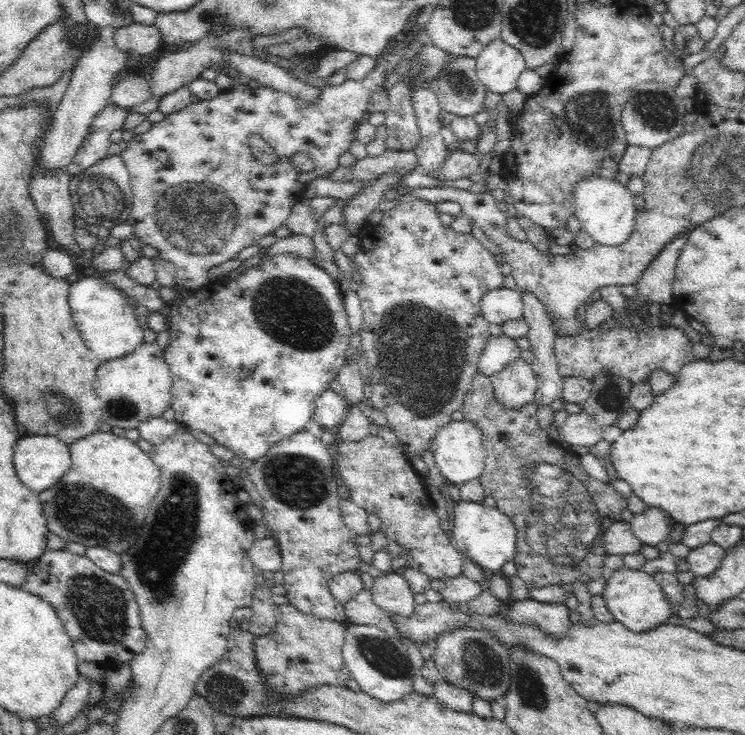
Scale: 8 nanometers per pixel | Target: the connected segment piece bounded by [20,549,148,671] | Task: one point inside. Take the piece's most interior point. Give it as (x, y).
(99, 611)

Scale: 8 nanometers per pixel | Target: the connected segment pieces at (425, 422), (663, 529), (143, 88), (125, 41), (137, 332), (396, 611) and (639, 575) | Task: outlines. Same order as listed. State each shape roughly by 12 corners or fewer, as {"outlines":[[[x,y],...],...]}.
{"outlines":[[[432,203],[367,223],[368,399],[409,459],[463,407],[498,257]],[[649,507],[632,517],[631,531],[644,545],[668,540],[673,521]],[[130,73],[114,86],[109,102],[124,109],[144,104],[152,86]],[[134,22],[115,28],[116,45],[152,54],[161,41],[157,26]],[[102,278],[72,283],[67,301],[98,360],[144,343],[132,305]],[[403,572],[376,577],[372,601],[391,615],[409,617],[414,594]],[[607,571],[601,595],[636,633],[664,625],[670,603],[653,575]]]}

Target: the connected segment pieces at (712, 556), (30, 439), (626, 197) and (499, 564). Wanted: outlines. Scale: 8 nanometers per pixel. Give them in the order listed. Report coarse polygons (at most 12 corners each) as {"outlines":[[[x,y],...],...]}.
{"outlines":[[[710,542],[690,549],[685,560],[696,579],[719,568],[725,550]],[[20,436],[13,465],[27,490],[42,493],[69,470],[69,446]],[[600,176],[576,182],[573,212],[595,242],[632,232],[633,195]],[[451,503],[451,539],[480,568],[502,573],[515,528],[496,507]]]}

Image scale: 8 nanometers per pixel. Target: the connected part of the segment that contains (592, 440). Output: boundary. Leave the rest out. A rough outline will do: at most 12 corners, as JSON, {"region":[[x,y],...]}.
{"region":[[586,411],[568,416],[561,442],[583,451],[603,440],[605,428]]}

